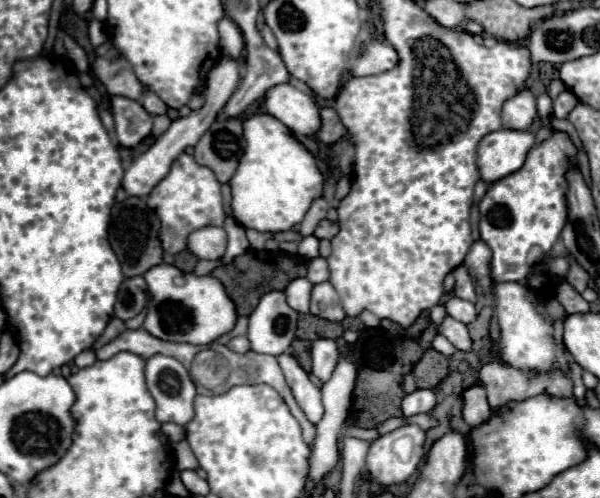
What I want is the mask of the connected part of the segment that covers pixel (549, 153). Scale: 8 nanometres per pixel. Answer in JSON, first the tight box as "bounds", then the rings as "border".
{"bounds":[479,132,577,282],"border":[[[553,132],[551,138],[547,138],[543,144],[529,150],[525,164],[517,172],[493,182],[487,188],[487,194],[479,204],[479,212],[481,212],[479,230],[481,230],[481,238],[493,250],[491,266],[493,266],[495,280],[499,280],[499,282],[523,282],[529,276],[531,268],[535,264],[539,264],[545,258],[545,254],[553,248],[553,244],[557,242],[557,238],[563,230],[563,224],[567,220],[567,204],[565,204],[565,186],[567,184],[565,184],[563,174],[575,162],[577,162],[577,150],[571,144],[569,136],[565,132]]]}

